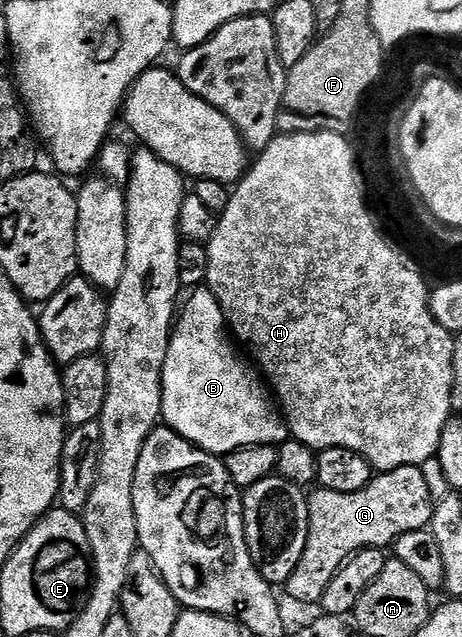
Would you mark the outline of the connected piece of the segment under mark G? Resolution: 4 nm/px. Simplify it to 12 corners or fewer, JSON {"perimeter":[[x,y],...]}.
{"perimeter":[[423,469],[362,492],[308,494],[306,552],[286,583],[318,604],[359,550],[432,525]]}

